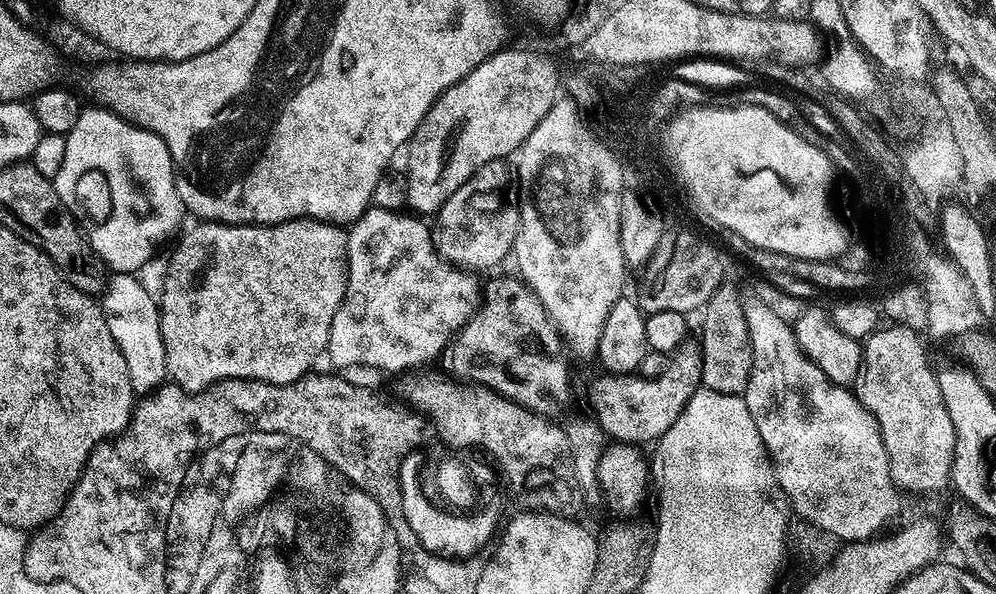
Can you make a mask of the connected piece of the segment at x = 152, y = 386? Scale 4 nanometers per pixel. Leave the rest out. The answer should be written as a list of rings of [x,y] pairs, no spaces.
[[[130,272],[109,275],[98,303],[104,312],[106,326],[110,326],[110,334],[114,334],[114,342],[118,342],[118,350],[122,350],[122,358],[126,358],[133,393],[151,394],[165,383],[168,376],[160,329],[160,306],[157,297],[152,297],[144,289],[143,282],[135,279],[138,278]]]

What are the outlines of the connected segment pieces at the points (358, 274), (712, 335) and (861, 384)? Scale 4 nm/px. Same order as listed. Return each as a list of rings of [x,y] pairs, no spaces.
[[[372,206],[347,229],[348,285],[338,314],[334,314],[326,349],[327,359],[332,359],[336,367],[333,369],[360,367],[404,373],[419,369],[416,368],[419,364],[430,363],[443,348],[445,351],[451,345],[456,333],[464,329],[478,308],[481,282],[472,277],[475,275],[471,271],[457,268],[437,254],[436,243],[432,240],[433,229],[420,221],[423,219],[404,214],[400,210],[391,212]]]
[[[725,282],[714,290],[714,294],[703,306],[704,321],[700,324],[698,343],[702,350],[703,387],[718,394],[738,396],[747,388],[747,379],[751,370],[750,331],[747,330],[746,317],[743,314],[743,299],[736,293],[731,282]]]
[[[899,326],[877,327],[871,336],[863,341],[864,361],[860,367],[860,377],[856,379],[854,393],[862,406],[874,416],[881,430],[889,456],[890,478],[901,493],[936,492],[948,488],[952,479],[952,459],[956,453],[954,422],[942,402],[942,390],[938,390],[937,373],[932,372],[928,358],[924,354],[921,333]]]

